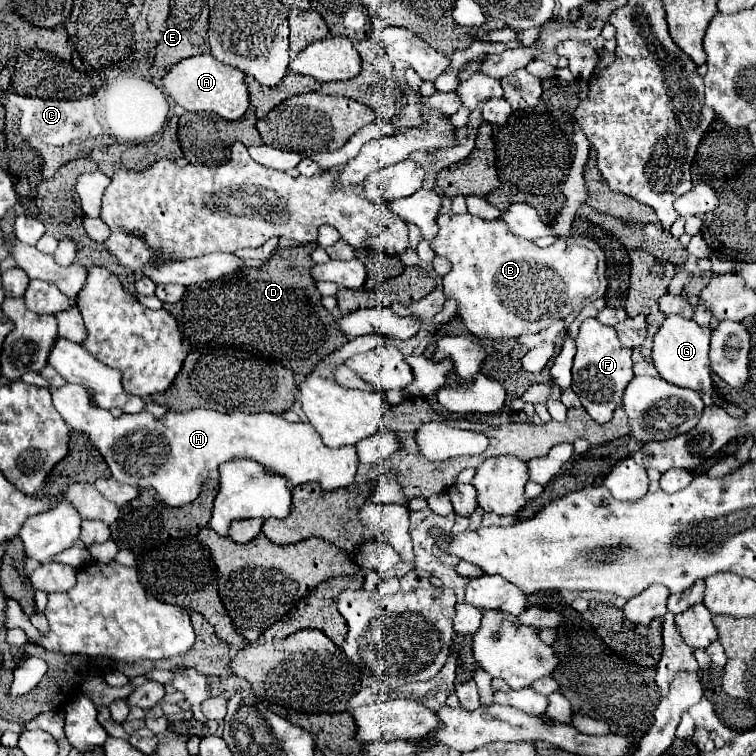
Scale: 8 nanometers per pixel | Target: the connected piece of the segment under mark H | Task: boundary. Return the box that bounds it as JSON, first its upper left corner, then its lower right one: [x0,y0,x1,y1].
[52,384,358,506]

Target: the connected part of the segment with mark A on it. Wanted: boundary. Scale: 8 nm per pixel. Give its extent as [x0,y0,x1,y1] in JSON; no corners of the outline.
[162,52,248,120]

